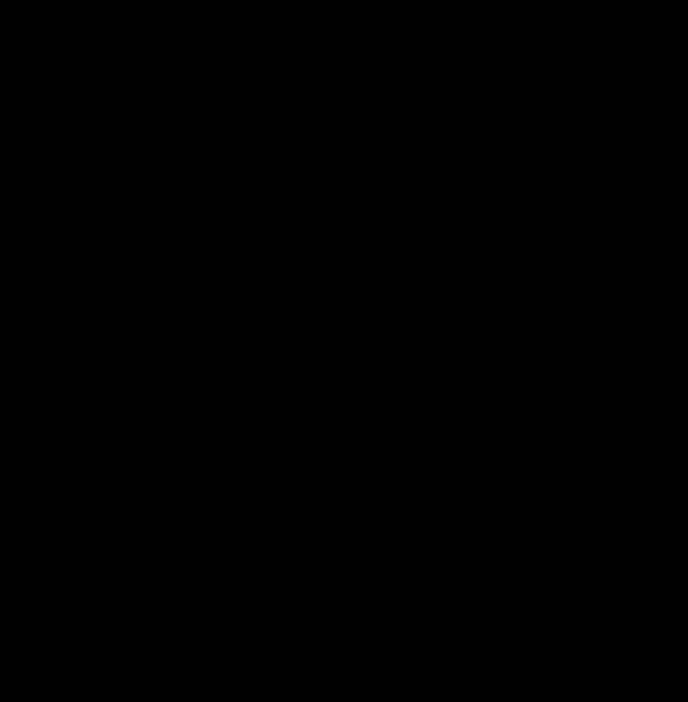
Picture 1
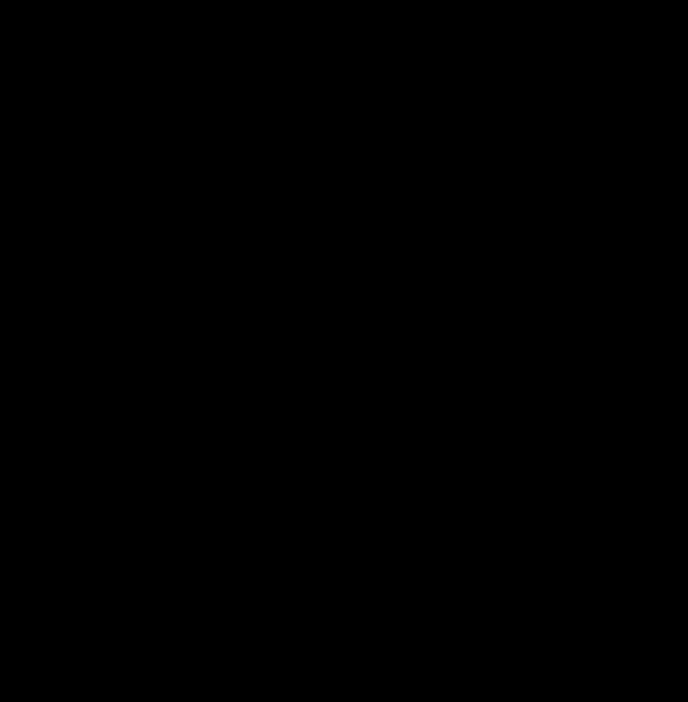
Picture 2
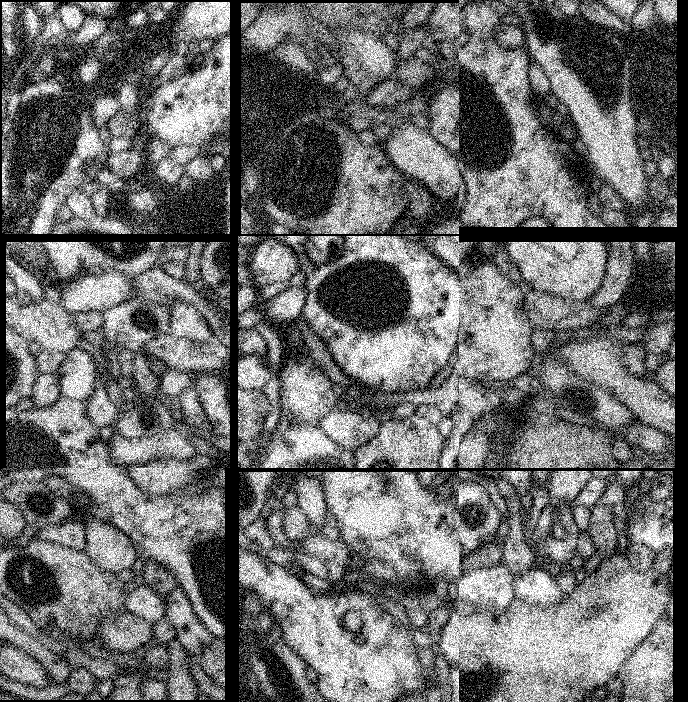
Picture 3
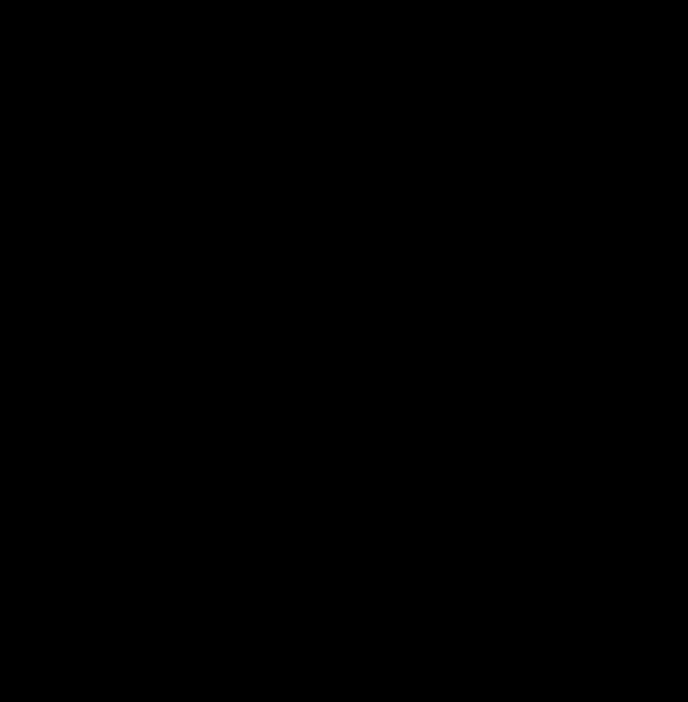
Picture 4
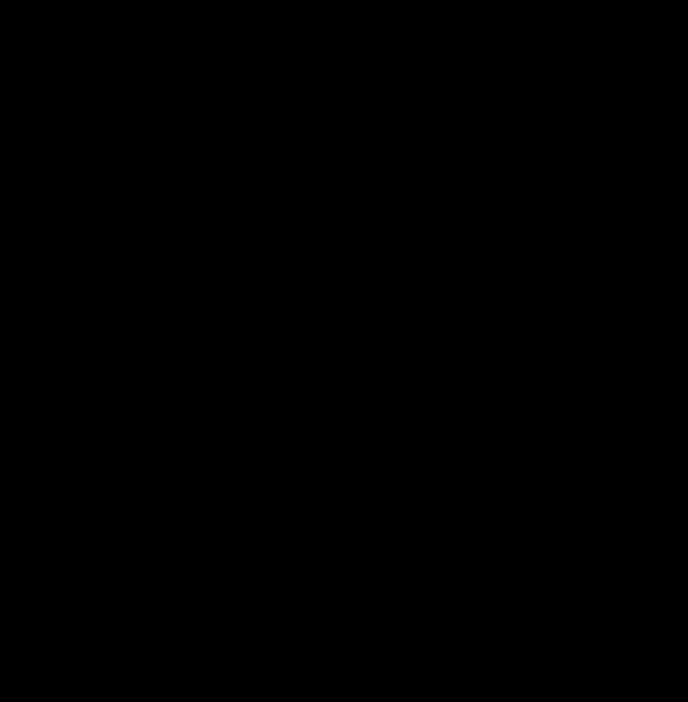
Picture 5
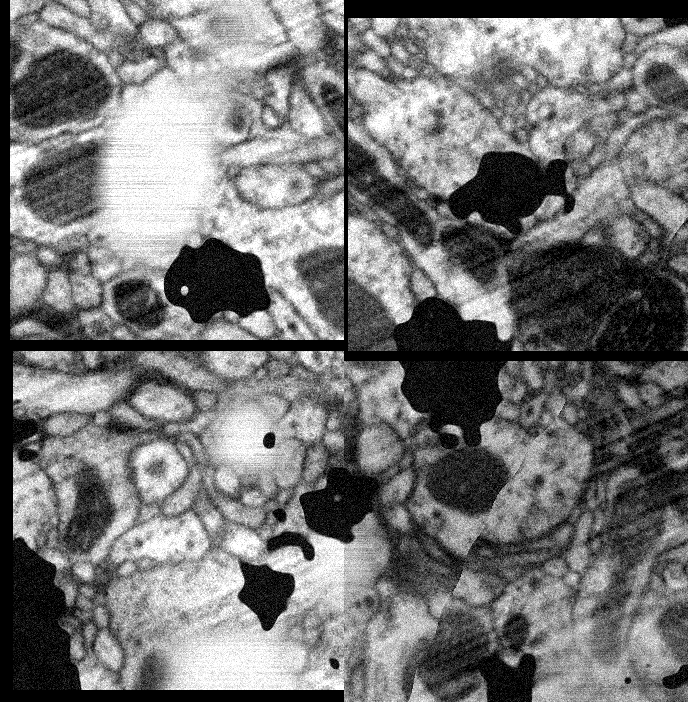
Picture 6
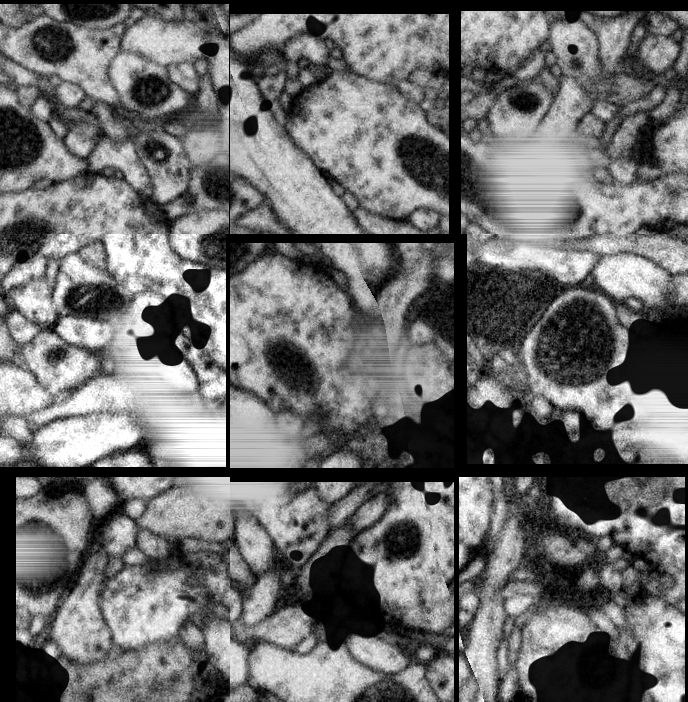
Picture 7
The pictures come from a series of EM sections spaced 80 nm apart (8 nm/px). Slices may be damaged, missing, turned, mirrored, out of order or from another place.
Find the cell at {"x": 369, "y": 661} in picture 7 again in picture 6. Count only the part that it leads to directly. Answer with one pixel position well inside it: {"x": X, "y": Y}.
{"x": 480, "y": 588}

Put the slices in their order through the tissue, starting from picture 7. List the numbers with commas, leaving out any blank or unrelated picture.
7, 6, 3

